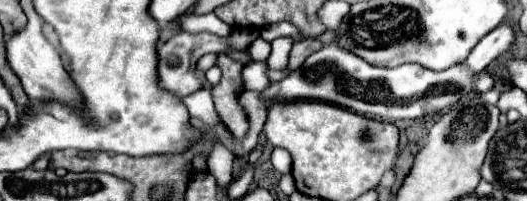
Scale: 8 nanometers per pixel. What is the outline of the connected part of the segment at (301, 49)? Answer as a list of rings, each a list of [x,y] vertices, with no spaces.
[[[307,39],[307,41],[299,41],[293,45],[291,53],[289,53],[289,63],[287,63],[287,71],[295,71],[297,67],[301,67],[301,63],[315,51],[319,51],[323,47],[321,41],[313,41],[313,39]]]

